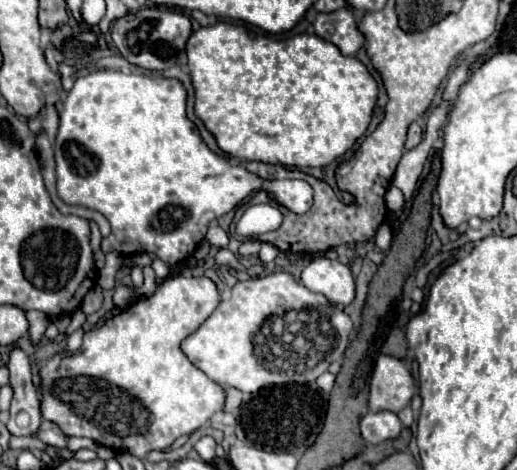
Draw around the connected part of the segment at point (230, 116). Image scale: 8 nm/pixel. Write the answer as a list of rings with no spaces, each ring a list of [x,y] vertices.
[[[217,22],[215,26],[205,26],[199,28],[197,32],[191,34],[189,42],[187,42],[187,56],[189,56],[189,72],[191,72],[191,80],[193,80],[193,88],[195,88],[195,114],[205,122],[205,126],[209,128],[209,132],[213,132],[213,136],[217,138],[217,144],[223,152],[241,158],[241,160],[257,160],[257,162],[267,162],[267,164],[281,164],[281,166],[297,166],[297,168],[305,168],[305,166],[327,166],[333,160],[337,160],[339,156],[343,156],[369,128],[371,116],[373,116],[373,108],[377,104],[377,82],[371,76],[371,72],[365,68],[363,62],[359,62],[355,56],[345,56],[339,52],[339,48],[323,38],[319,38],[317,34],[299,34],[295,38],[287,38],[287,40],[277,40],[273,36],[263,36],[257,30],[249,28],[249,26],[241,26],[241,24],[227,24],[227,22]]]

